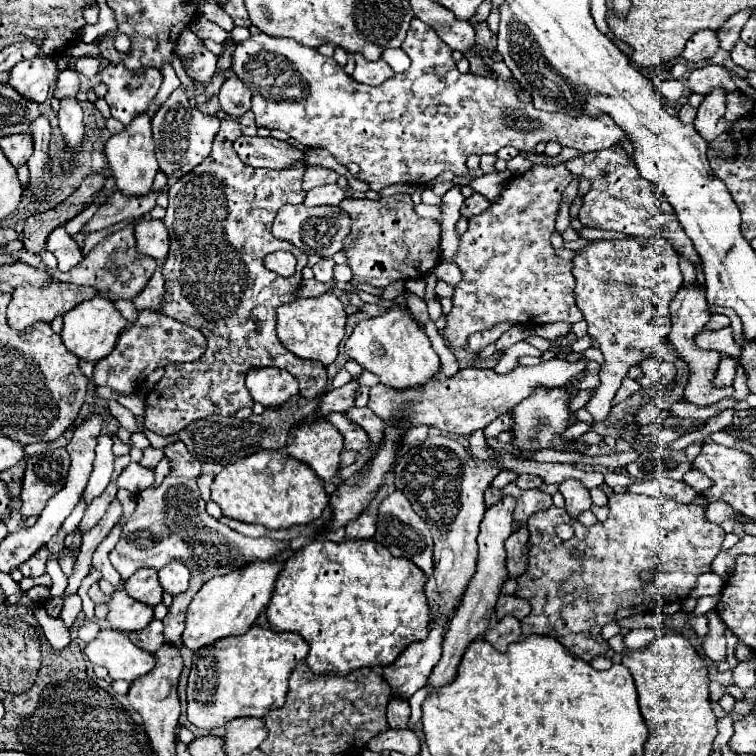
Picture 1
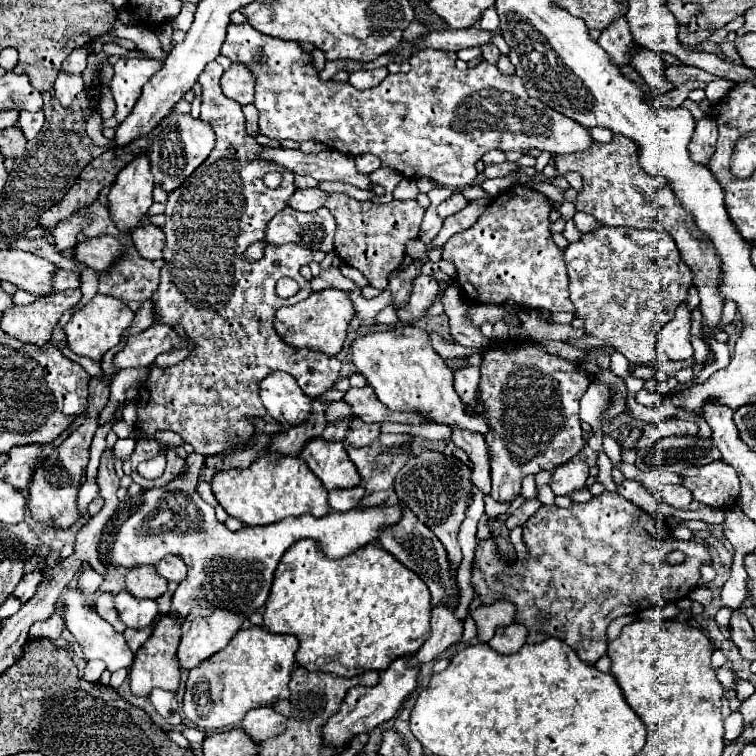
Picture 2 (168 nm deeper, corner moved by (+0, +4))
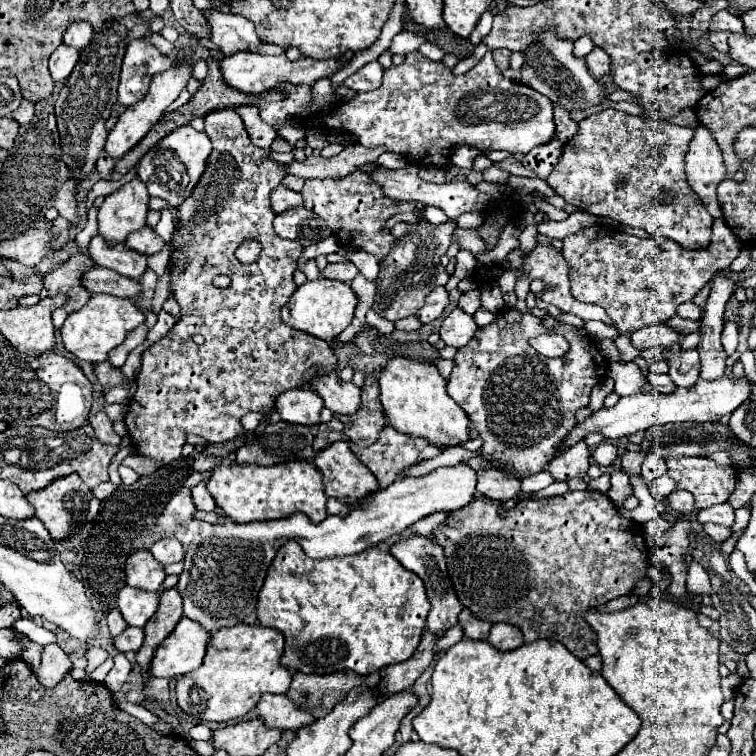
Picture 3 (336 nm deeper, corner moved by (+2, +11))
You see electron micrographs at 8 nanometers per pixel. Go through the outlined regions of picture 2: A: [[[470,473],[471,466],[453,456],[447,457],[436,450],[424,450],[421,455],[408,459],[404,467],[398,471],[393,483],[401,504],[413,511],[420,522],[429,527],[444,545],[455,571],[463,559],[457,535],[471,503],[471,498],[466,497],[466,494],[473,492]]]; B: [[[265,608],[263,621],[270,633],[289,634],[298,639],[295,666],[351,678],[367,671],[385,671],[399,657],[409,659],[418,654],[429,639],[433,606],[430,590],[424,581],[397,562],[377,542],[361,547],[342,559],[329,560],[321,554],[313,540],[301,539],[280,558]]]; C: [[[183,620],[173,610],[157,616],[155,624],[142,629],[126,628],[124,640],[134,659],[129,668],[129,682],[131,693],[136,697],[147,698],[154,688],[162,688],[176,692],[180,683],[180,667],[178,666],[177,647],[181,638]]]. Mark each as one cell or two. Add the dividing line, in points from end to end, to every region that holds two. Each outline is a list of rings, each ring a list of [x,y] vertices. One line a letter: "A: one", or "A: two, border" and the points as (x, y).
A: one
B: one
C: two, border (153, 625), (149, 636), (135, 651), (135, 654)

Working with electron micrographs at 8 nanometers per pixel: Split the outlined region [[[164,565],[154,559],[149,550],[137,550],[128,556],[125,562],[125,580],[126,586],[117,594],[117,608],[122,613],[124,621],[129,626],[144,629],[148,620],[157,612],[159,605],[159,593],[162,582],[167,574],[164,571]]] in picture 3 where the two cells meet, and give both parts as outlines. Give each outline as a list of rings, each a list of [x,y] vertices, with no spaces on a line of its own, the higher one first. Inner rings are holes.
[[[137,550],[128,556],[125,562],[126,585],[157,592],[167,576],[164,568],[149,550]]]
[[[124,586],[117,594],[117,608],[129,626],[144,629],[157,612],[159,593]]]

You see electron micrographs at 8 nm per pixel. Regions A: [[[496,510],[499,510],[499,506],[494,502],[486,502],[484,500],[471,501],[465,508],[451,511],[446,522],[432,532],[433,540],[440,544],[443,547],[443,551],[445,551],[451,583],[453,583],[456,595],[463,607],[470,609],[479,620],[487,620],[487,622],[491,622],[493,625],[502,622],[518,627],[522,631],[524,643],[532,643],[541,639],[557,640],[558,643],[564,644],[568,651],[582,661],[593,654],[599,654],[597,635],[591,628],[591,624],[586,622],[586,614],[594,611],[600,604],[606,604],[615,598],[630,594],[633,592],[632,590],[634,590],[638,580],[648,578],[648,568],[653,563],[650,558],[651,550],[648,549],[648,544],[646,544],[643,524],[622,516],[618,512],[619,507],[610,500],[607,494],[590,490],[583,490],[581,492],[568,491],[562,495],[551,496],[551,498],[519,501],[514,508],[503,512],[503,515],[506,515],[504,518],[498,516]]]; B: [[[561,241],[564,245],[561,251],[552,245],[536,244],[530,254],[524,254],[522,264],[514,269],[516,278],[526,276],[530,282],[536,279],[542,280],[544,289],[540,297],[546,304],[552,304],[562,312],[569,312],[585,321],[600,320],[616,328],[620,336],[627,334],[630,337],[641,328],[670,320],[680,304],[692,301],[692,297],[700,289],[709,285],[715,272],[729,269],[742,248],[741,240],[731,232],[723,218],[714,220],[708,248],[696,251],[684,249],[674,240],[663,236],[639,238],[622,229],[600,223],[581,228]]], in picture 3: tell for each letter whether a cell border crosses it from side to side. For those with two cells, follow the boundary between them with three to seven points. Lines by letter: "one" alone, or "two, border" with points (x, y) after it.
A: one
B: two, border (561, 250), (568, 266), (570, 292), (579, 301), (599, 305), (612, 320), (613, 325)

